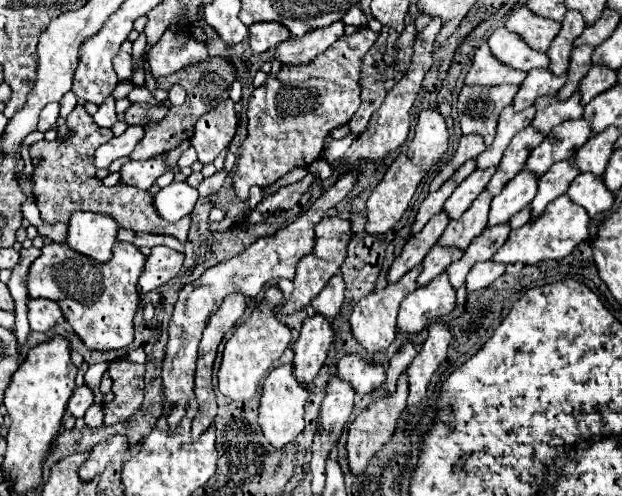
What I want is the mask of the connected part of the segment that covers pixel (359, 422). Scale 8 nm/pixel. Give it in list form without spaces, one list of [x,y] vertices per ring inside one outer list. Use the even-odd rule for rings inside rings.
[[[402,373],[398,377],[398,387],[394,391],[394,395],[386,395],[386,397],[380,397],[378,401],[370,403],[352,423],[350,423],[350,429],[348,429],[348,465],[352,469],[354,475],[360,475],[360,471],[366,469],[368,461],[376,455],[376,451],[390,441],[394,429],[396,429],[396,419],[400,417],[400,413],[404,411],[406,407],[406,399],[408,399],[408,379],[406,379],[406,373]]]

